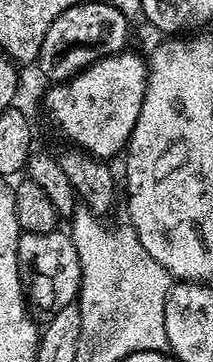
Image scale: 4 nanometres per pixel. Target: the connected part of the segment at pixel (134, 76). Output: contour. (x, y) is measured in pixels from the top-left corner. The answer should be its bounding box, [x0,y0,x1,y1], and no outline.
[44,52,148,160]

